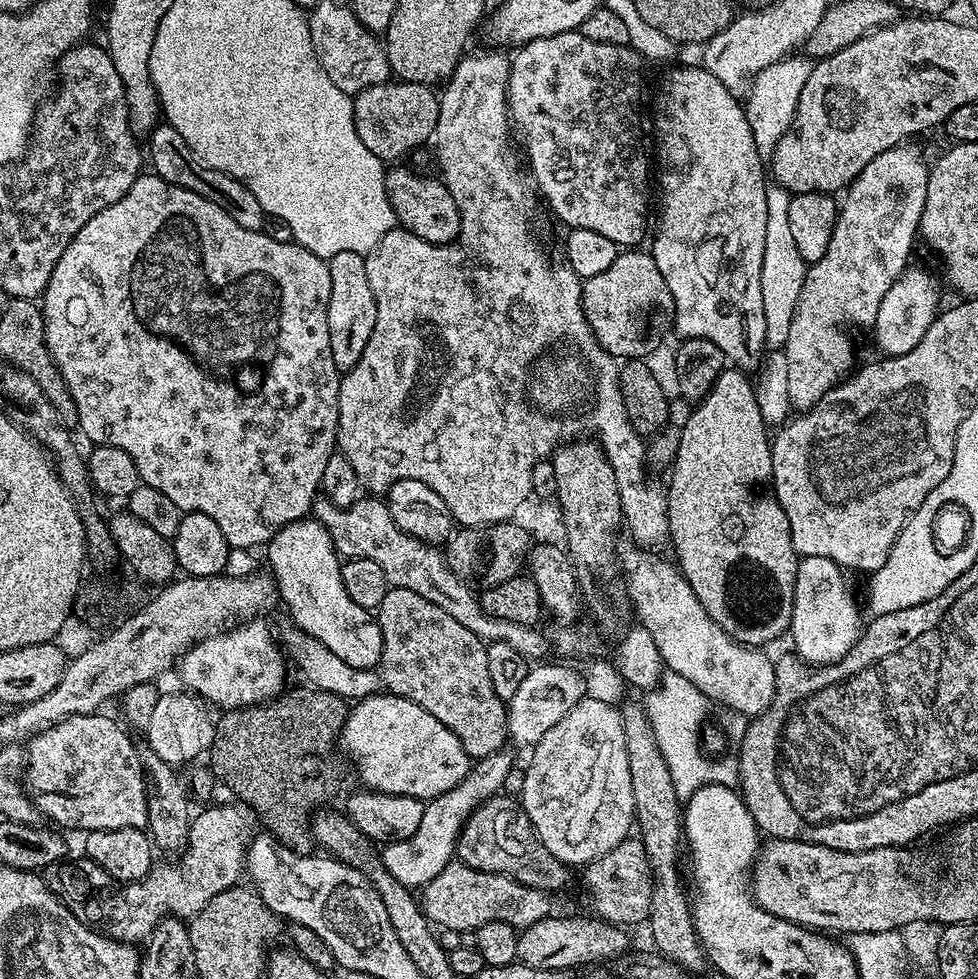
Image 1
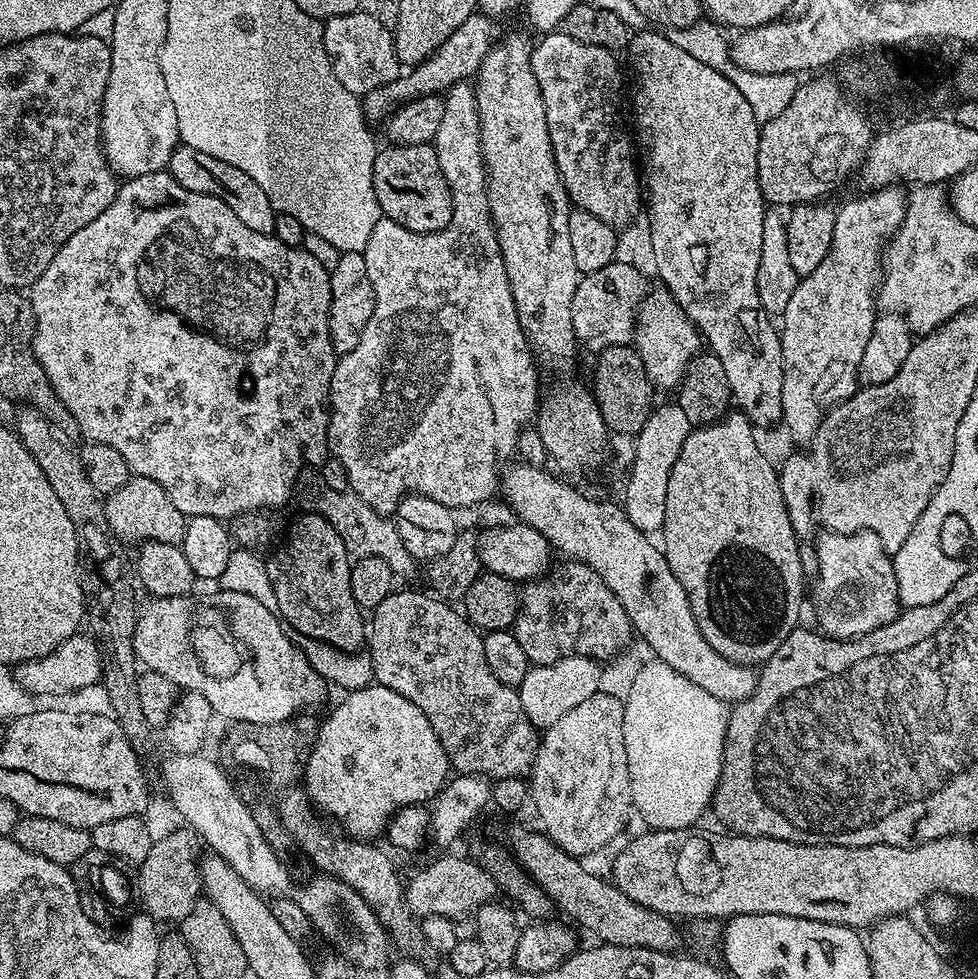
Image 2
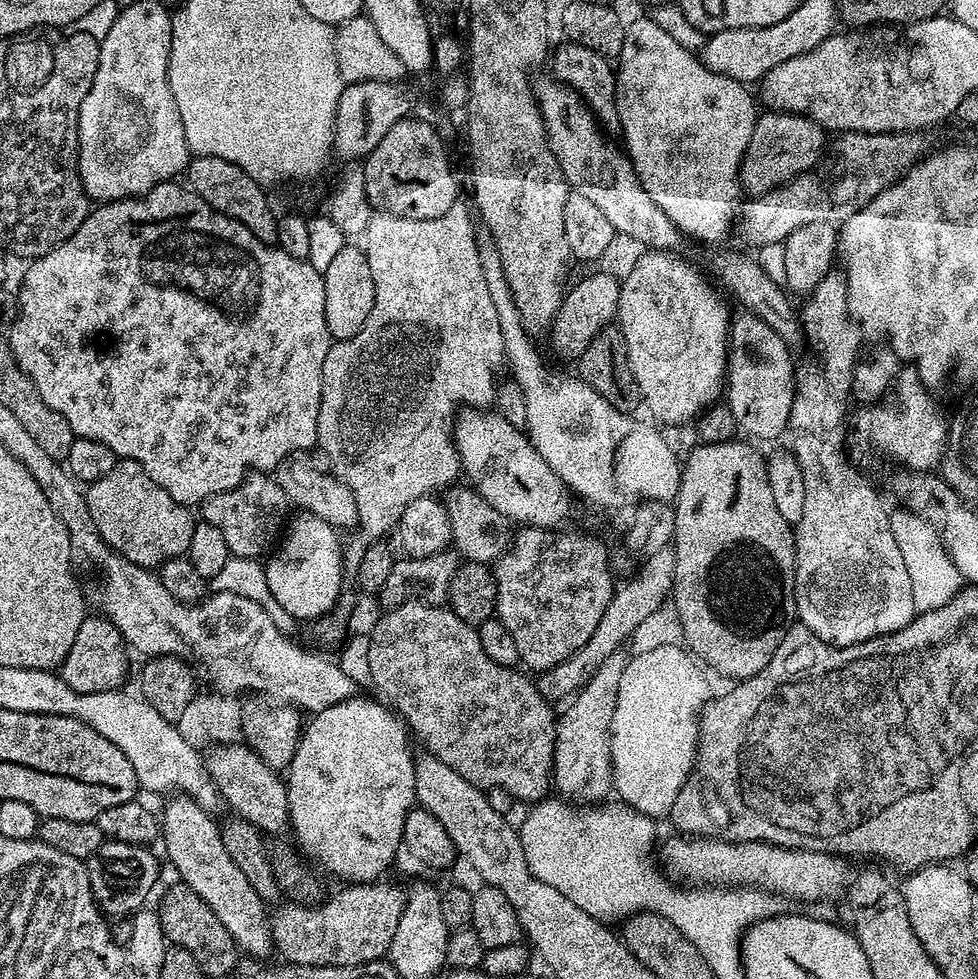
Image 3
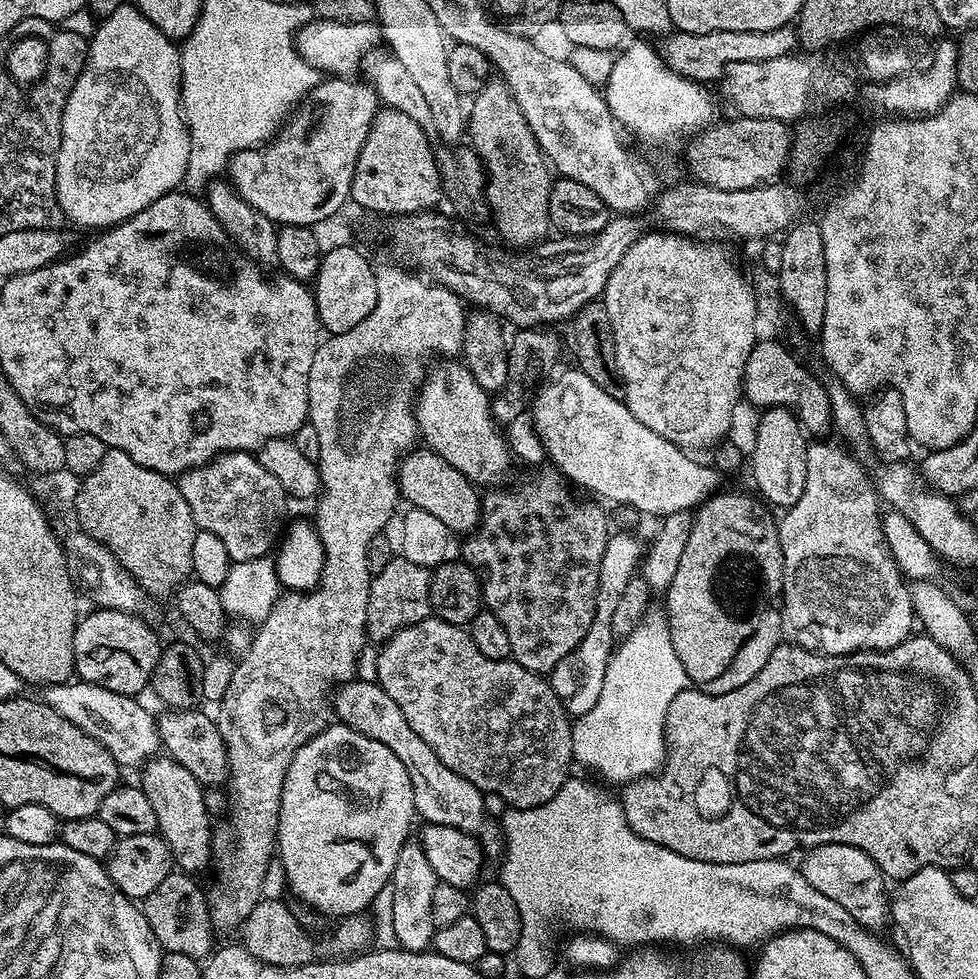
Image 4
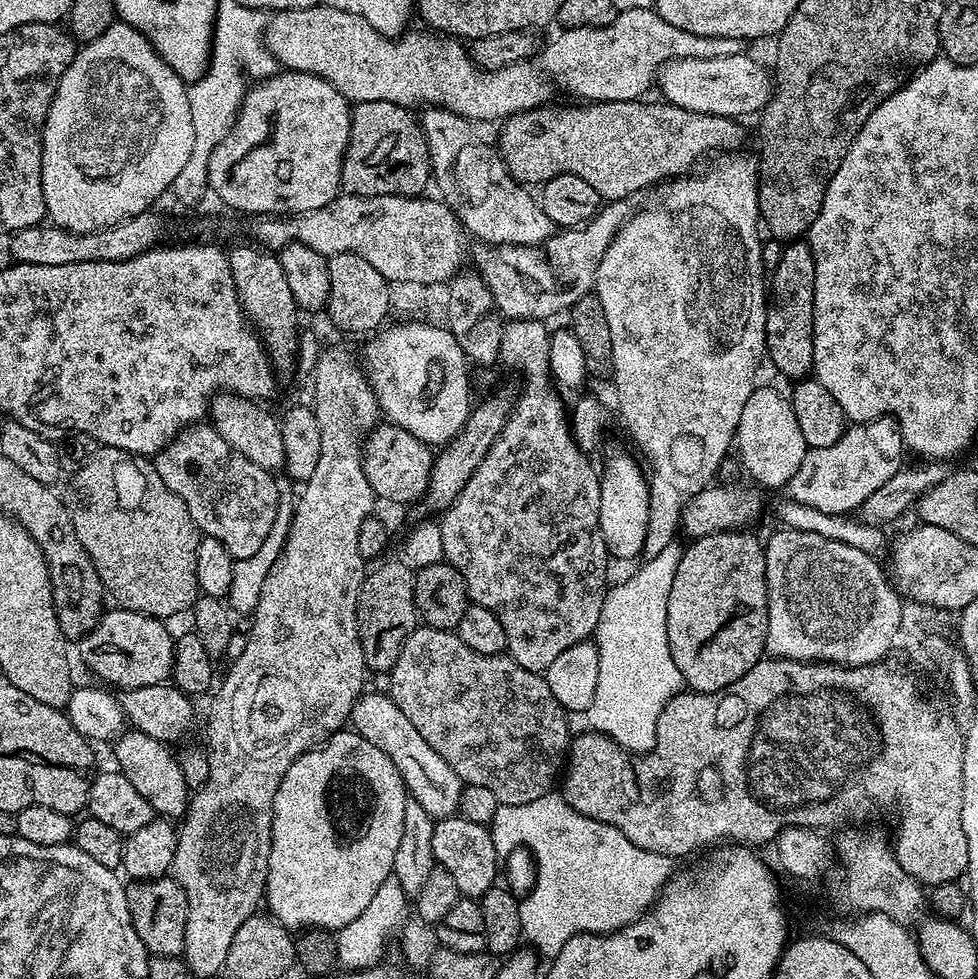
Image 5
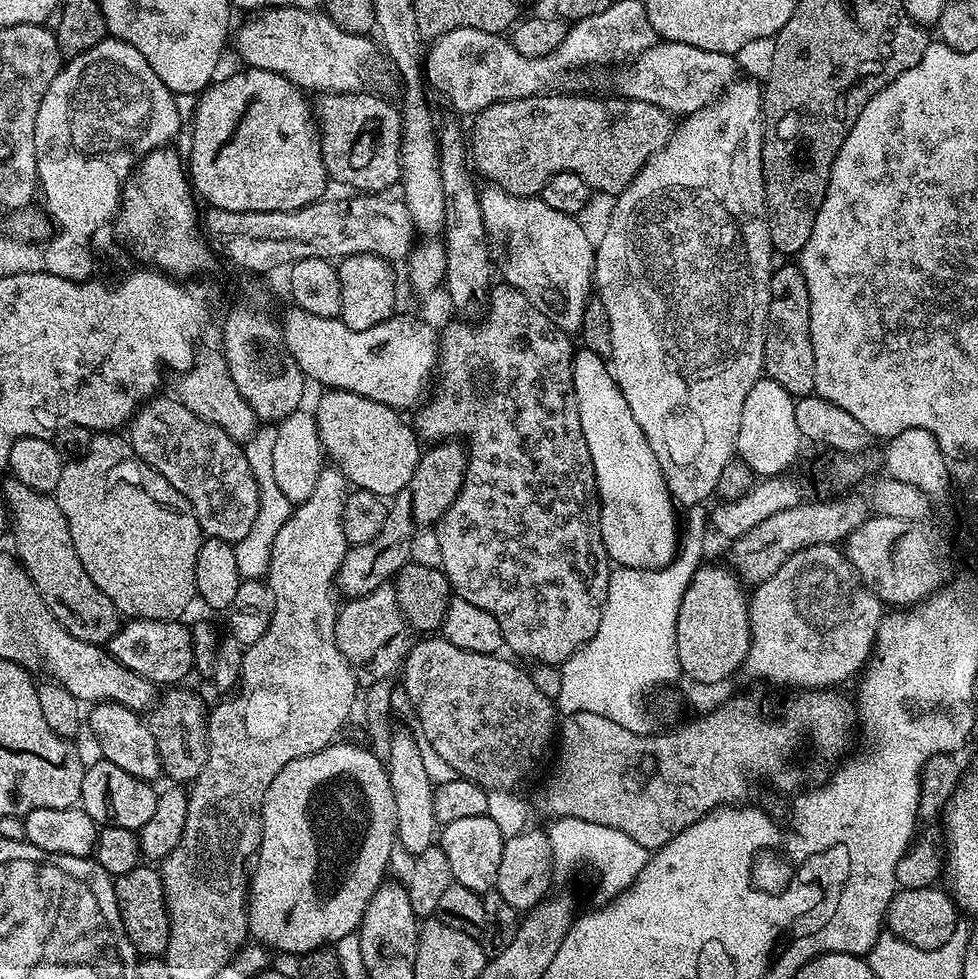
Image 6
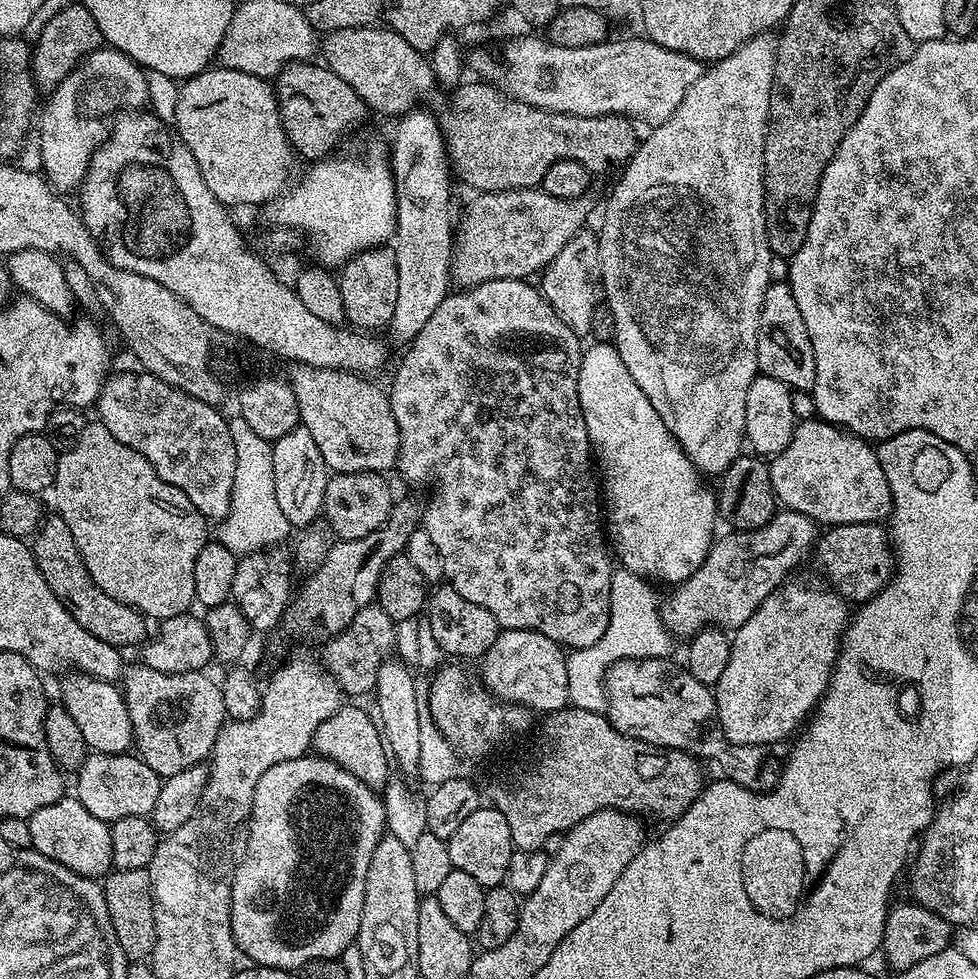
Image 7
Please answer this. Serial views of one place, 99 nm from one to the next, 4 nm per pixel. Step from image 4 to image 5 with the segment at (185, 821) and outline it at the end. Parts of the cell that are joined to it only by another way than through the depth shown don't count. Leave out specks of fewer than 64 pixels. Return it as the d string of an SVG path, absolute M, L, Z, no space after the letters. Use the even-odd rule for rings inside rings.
M128 730L115 741L116 760L119 771L123 772L130 782L150 802L153 813L157 817L180 818L188 810L190 789L186 778L183 776L183 768L180 765L177 753L167 744L158 742L146 734L135 730Z

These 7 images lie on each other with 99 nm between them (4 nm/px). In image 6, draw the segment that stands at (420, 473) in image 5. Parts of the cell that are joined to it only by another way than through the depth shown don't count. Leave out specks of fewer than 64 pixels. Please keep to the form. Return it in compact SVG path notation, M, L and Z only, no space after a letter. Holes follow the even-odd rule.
M333 388L323 394L314 407L314 415L327 459L359 491L372 492L381 498L398 495L402 486L410 482L420 461L422 444L413 425L409 421L407 424L397 409L353 392Z

